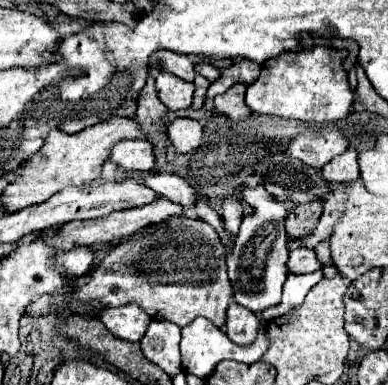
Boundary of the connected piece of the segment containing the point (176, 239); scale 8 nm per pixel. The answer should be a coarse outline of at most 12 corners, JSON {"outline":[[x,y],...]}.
{"outline":[[168,218],[114,246],[84,286],[34,316],[136,302],[154,320],[222,328],[226,248]]}

